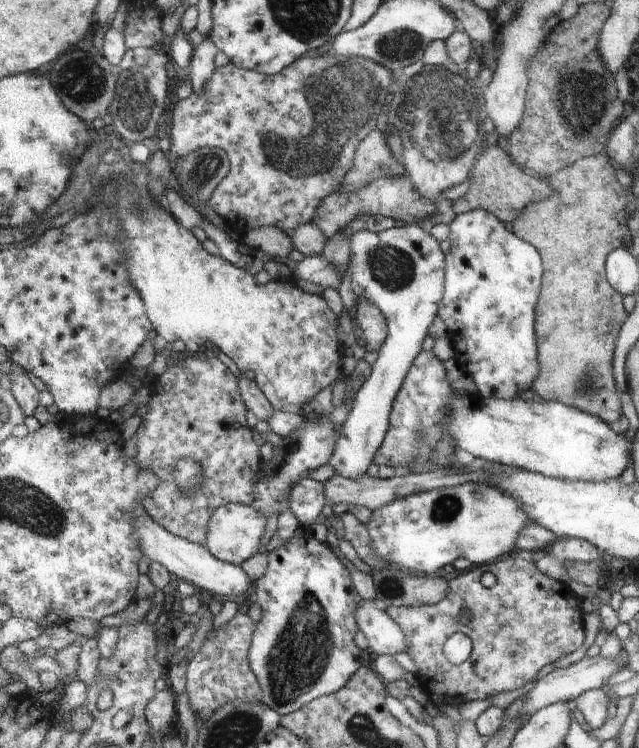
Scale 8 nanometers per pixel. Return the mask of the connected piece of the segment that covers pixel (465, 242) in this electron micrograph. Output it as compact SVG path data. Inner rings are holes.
M474 210L457 215L450 225L450 250L446 254L446 294L445 301L442 302L440 318L447 326L447 336L451 340L454 351L454 360L464 374L470 374L474 384L478 387L478 395L484 398L499 398L502 400L518 400L520 393L532 388L538 372L540 372L540 362L538 362L538 344L536 344L536 328L534 328L535 308L540 292L540 278L542 278L542 262L540 254L535 246L532 246L525 239L518 238L517 235L508 232L504 224L500 222L497 215L485 210Z

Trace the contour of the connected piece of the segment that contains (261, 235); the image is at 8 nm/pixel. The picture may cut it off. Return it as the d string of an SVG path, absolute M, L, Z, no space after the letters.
M262 226L258 230L250 230L244 238L244 243L256 251L262 250L266 254L280 258L288 258L294 249L290 236L274 226Z

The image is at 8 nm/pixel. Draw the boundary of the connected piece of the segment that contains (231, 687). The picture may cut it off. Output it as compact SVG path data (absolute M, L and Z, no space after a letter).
M241 612L225 625L214 627L206 633L206 638L198 652L186 663L186 691L192 710L199 714L200 710L209 708L218 710L226 702L260 702L262 692L260 684L249 665L248 651L256 623Z

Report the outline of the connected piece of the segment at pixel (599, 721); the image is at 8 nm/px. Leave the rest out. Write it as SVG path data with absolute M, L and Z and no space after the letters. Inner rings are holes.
M590 689L583 692L576 698L576 706L584 720L594 730L604 726L608 717L608 708L610 707L610 695L602 689Z

